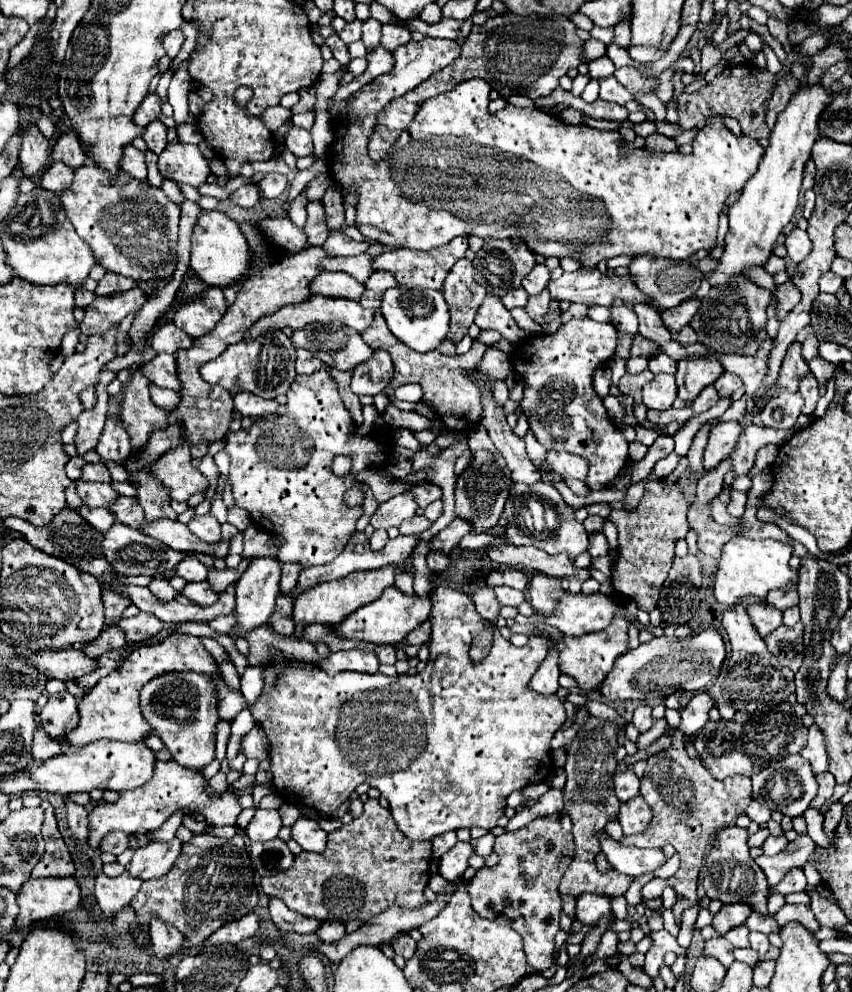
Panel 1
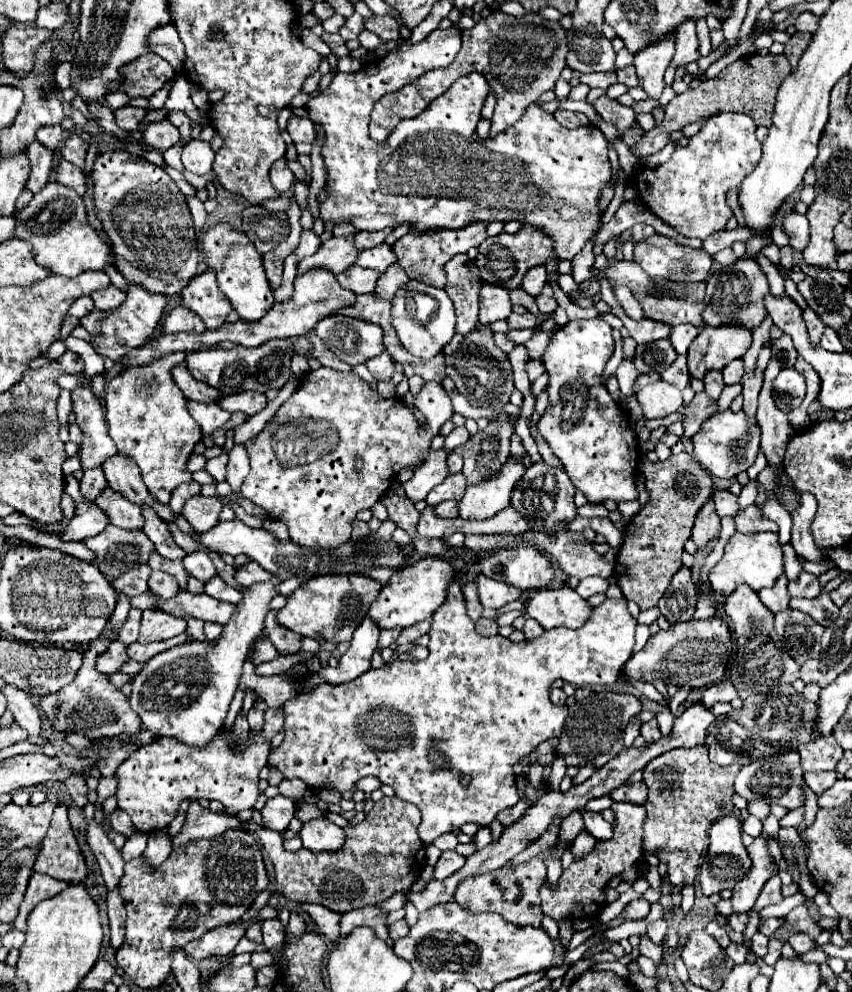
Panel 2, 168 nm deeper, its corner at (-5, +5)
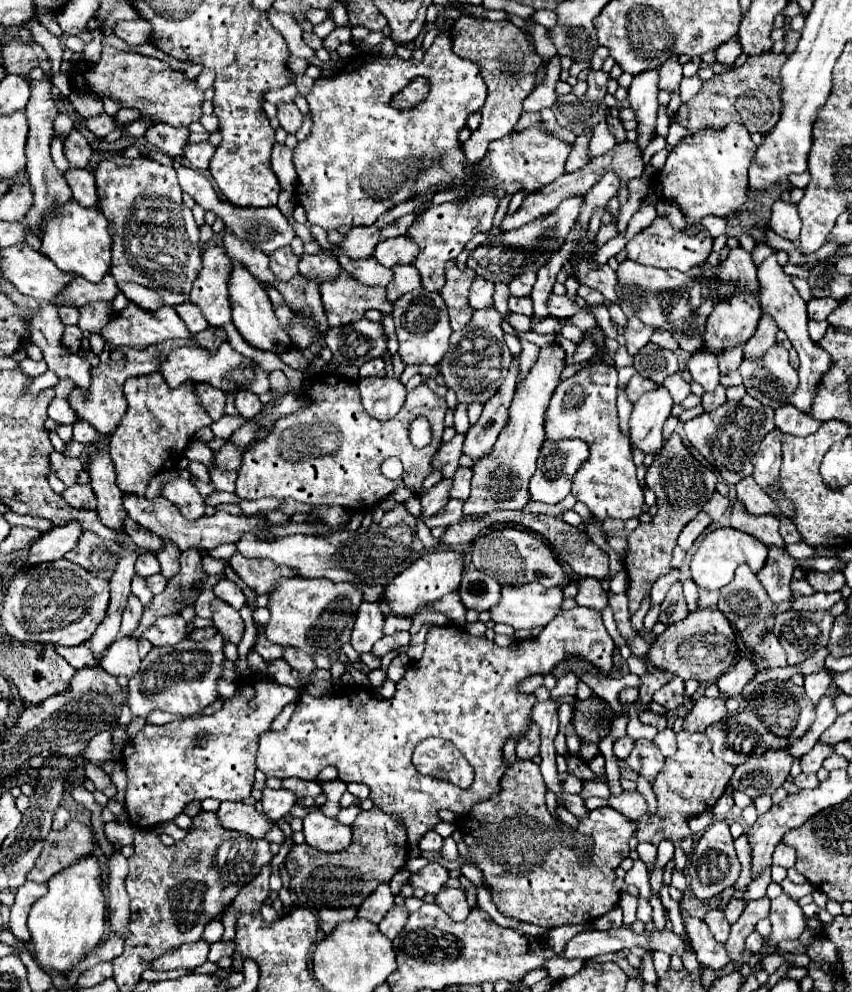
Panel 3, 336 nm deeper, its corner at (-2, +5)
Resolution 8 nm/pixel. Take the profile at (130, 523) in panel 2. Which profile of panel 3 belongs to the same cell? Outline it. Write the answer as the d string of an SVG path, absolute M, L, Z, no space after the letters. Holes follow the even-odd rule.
M124 520L124 532L134 540L136 546L140 548L148 548L152 552L156 552L156 548L160 548L160 538L152 532L148 532L144 526L136 524L134 520Z

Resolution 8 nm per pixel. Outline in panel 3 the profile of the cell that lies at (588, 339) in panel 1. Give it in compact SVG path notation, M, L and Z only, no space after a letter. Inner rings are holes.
M594 326L584 332L590 336L596 346L596 354L592 356L592 364L582 368L575 375L558 384L556 392L550 398L544 430L546 440L574 440L580 438L590 448L590 458L576 470L572 496L584 502L596 520L604 520L606 516L628 520L632 516L642 514L644 492L636 478L636 466L632 462L632 446L630 440L618 428L618 410L616 410L616 368L602 362L602 354L606 348L606 334L600 326Z

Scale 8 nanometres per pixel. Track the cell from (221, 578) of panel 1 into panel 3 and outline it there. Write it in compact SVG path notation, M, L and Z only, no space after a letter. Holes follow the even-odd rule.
M238 552L230 558L230 566L258 594L270 592L282 578L296 576L296 572L292 572L292 568L276 568L276 564L268 564L268 560L248 560L248 558L240 556Z

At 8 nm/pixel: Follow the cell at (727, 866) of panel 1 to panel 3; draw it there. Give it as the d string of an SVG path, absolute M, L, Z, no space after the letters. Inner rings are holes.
M722 820L712 822L704 830L702 838L694 846L694 850L688 854L688 866L686 866L686 870L690 874L690 888L700 900L708 900L712 896L718 896L726 888L730 888L738 880L740 868L742 866L740 866L740 860L738 860L736 850L734 850L734 838L730 836L728 824Z

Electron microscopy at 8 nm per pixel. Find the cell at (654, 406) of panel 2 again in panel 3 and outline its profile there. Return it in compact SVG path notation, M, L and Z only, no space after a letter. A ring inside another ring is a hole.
M666 388L646 392L634 404L630 416L630 442L650 454L662 448L662 426L670 416L674 400Z

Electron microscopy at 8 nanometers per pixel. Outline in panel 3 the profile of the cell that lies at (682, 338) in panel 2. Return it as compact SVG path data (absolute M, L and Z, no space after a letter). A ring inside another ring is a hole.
M656 330L652 334L652 342L658 344L660 348L666 348L666 350L672 350L672 352L676 352L680 348L678 342L676 342L676 338L670 332L666 332L666 330Z

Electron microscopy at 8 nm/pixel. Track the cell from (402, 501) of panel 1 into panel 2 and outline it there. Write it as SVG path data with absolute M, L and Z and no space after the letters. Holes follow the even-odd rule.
M441 448L441 450L433 450L429 454L429 458L423 462L421 468L415 470L413 478L409 482L405 482L405 492L407 492L407 498L417 502L417 500L425 500L427 494L437 486L441 484L447 474L449 474L449 468L447 468L447 450Z

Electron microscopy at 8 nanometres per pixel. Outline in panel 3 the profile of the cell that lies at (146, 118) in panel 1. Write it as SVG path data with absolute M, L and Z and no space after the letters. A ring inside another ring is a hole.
M100 114L100 116L96 116L96 118L86 120L86 128L88 128L94 136L104 138L106 134L110 134L110 132L116 128L116 120L114 120L114 116Z

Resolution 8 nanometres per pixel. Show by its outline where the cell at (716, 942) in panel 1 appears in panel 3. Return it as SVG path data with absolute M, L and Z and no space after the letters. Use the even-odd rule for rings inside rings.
M710 910L710 912L704 916L704 922L708 924L710 932L714 934L714 938L716 938L718 942L726 942L726 940L728 940L730 924L728 924L726 916L724 916L720 910Z

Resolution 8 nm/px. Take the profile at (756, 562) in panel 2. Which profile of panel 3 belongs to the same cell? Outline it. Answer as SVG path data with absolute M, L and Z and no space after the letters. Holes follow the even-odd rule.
M720 528L720 530L714 530L712 534L708 534L700 548L696 550L692 562L690 562L690 570L692 570L692 578L694 582L700 586L700 588L706 588L706 590L720 590L724 588L726 584L730 584L730 580L734 578L734 570L740 566L740 564L748 564L750 570L754 574L758 574L762 570L762 566L766 564L768 560L768 546L762 544L760 540L752 538L750 534L744 534L740 530L734 530L734 528Z

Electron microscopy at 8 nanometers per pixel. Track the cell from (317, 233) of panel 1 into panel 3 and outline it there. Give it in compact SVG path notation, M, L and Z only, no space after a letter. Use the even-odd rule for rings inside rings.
M284 246L270 254L270 268L280 280L290 280L298 274L298 264L302 256L296 256L290 246Z

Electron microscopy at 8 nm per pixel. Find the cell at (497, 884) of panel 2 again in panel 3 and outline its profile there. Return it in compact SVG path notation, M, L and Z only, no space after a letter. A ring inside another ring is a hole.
M462 888L440 890L436 894L436 904L440 908L444 908L444 912L448 912L448 916L452 916L452 920L456 920L456 922L466 920L466 916L472 912L472 906L468 904L466 892Z

